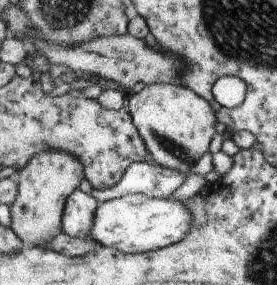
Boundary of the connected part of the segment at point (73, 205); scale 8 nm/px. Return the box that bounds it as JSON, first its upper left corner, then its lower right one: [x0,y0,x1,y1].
[65,190,101,238]

